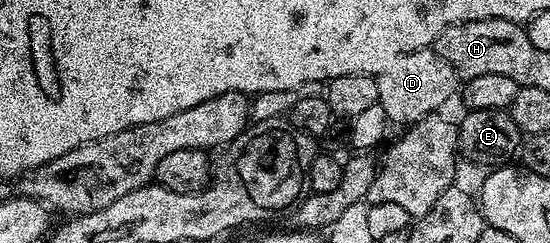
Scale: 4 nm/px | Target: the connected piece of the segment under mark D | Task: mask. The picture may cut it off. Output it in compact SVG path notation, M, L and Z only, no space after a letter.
M432 49L409 51L406 55L401 55L396 62L390 64L390 68L383 75L377 76L377 80L378 103L391 124L418 123L441 112L441 107L456 95L456 76L452 65L448 65L448 61L444 61L444 57L440 57Z

